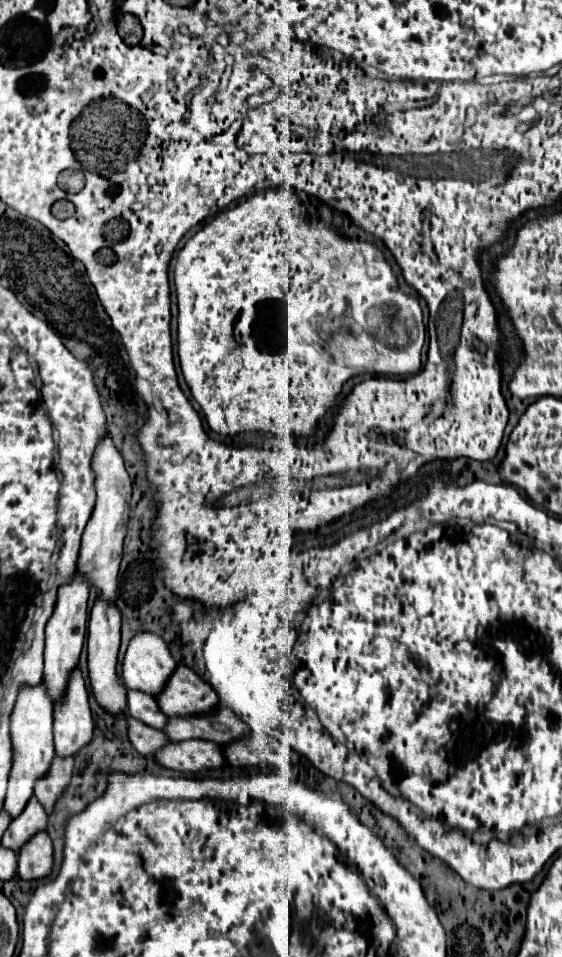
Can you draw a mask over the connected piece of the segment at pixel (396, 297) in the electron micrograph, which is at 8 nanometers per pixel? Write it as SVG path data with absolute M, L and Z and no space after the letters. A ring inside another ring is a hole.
M262 191L250 197L248 201L240 203L238 207L220 213L214 221L210 221L204 229L200 229L178 253L178 263L174 267L174 281L178 303L178 357L181 370L186 383L190 385L194 399L200 403L204 411L208 425L216 433L236 435L242 431L266 431L278 437L288 437L288 435L306 437L314 431L314 425L318 423L318 419L330 407L334 407L334 399L340 393L346 379L364 371L378 373L378 375L410 375L420 369L420 349L424 345L424 331L426 331L422 323L422 309L418 301L406 293L402 293L402 307L400 307L400 287L382 251L374 247L372 243L346 241L324 223L310 221L306 213L302 211L298 197L292 195L290 191ZM346 319L354 321L370 337L374 353L376 353L370 367L358 367L354 359L350 361L350 359L340 357L340 341L334 341L334 329L338 333L338 329L342 329Z

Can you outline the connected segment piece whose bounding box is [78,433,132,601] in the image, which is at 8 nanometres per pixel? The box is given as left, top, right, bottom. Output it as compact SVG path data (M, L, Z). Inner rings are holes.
M110 433L100 439L100 445L92 457L92 473L96 485L96 507L90 515L90 521L82 535L82 547L78 557L78 569L88 575L92 589L106 597L108 601L116 599L116 585L118 585L118 567L122 561L122 543L126 535L126 525L130 517L130 499L132 499L132 481L128 471L124 469L124 461L118 449L112 443Z

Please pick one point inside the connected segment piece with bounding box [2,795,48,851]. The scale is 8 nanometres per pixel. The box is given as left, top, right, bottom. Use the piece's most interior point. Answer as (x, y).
(33, 817)

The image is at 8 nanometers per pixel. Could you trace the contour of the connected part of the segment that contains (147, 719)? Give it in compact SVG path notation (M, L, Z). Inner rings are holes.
M126 689L126 707L128 707L128 715L132 715L134 719L138 719L154 729L160 729L160 725L164 725L166 715L158 711L154 697L150 697L144 691Z

